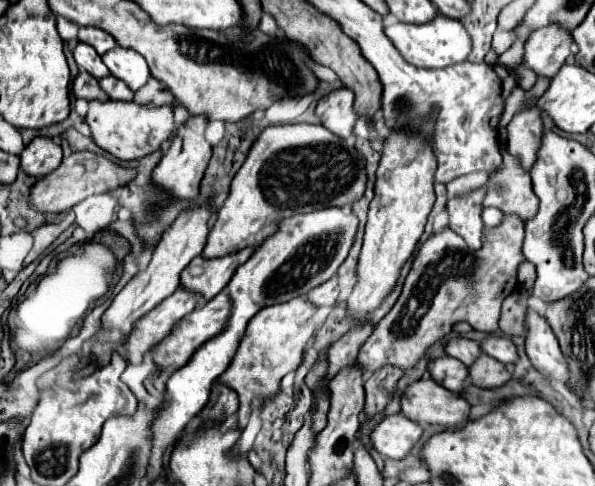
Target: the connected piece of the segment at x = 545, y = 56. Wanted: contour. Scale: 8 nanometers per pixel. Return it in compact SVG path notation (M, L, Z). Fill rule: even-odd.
M557 25L539 29L525 43L525 53L523 53L525 67L533 69L537 77L551 79L569 57L569 41L571 33L563 31Z

